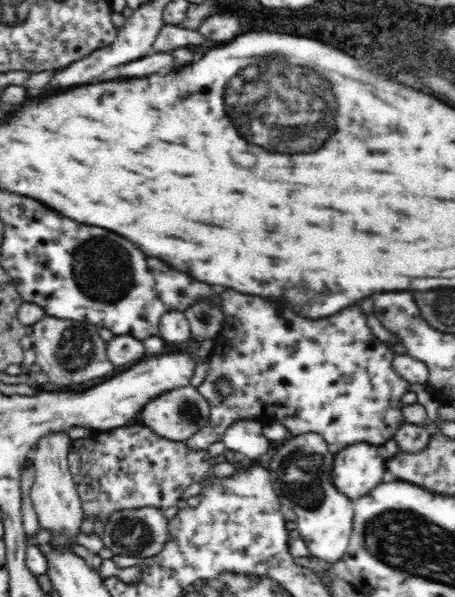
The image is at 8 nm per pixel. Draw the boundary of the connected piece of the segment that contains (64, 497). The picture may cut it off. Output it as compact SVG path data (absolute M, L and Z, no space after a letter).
M50 433L43 436L37 442L35 458L32 459L36 473L31 487L31 501L33 501L33 507L37 512L40 526L54 534L55 538L52 544L58 546L58 548L71 548L71 544L75 542L75 536L80 532L79 527L84 519L83 505L81 505L81 498L79 498L80 494L77 492L76 481L73 480L73 475L69 470L68 452L71 448L71 442L72 439L69 438L67 433Z

